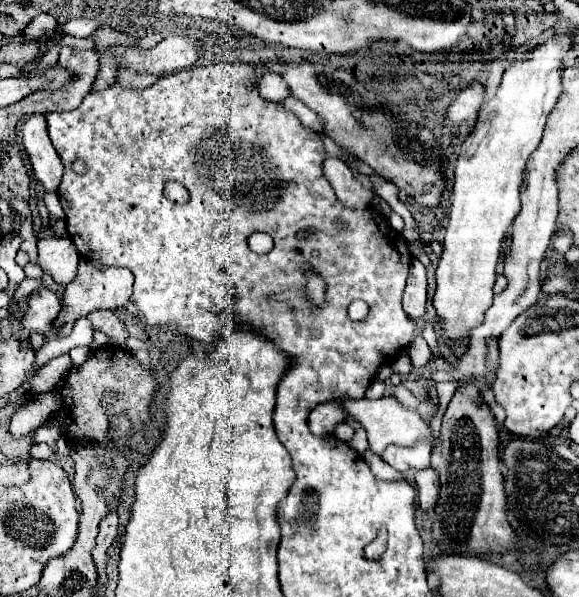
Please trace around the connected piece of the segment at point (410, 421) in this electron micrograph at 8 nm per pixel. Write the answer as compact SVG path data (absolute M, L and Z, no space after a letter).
M389 396L389 398L379 398L379 400L369 400L369 398L343 398L341 400L343 410L347 410L347 414L357 420L365 430L367 430L367 438L369 438L369 450L373 452L383 452L389 444L397 444L397 446L413 446L417 442L419 436L429 434L429 424L425 420L421 420L421 416L403 406L397 398Z

